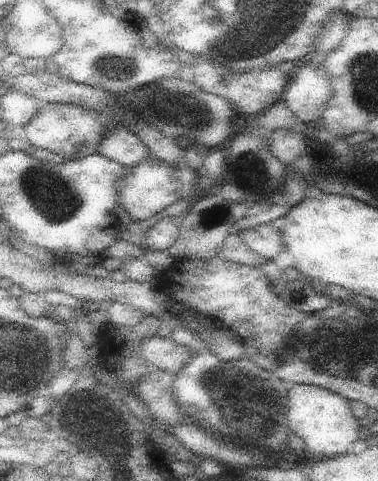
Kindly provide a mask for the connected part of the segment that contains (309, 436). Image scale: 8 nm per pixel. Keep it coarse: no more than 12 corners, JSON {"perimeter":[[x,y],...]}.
{"perimeter":[[293,384],[287,422],[310,455],[352,453],[362,425],[350,402]]}

